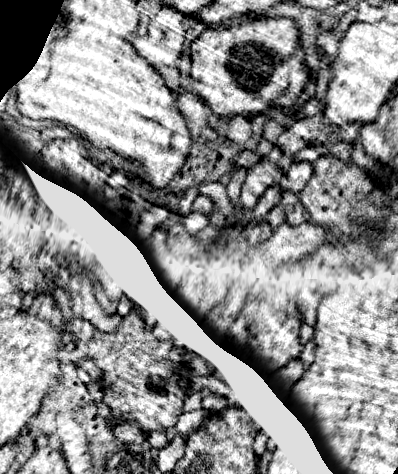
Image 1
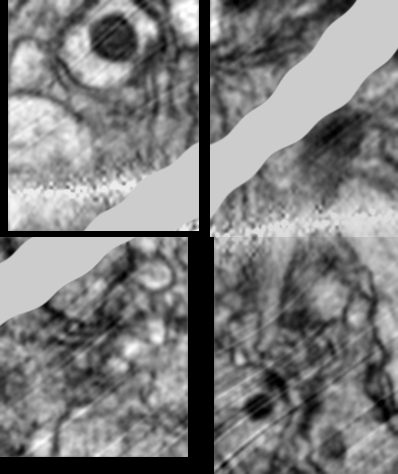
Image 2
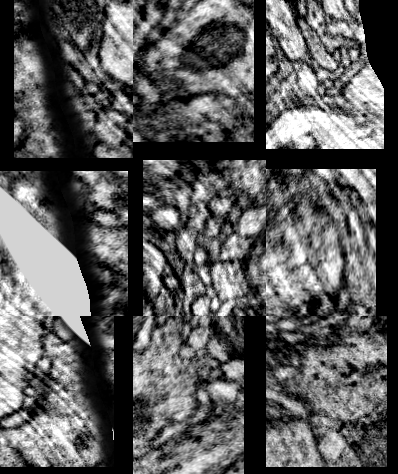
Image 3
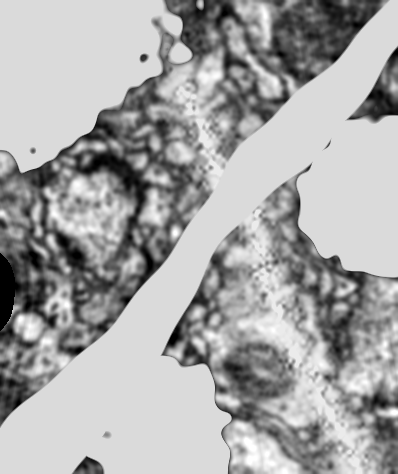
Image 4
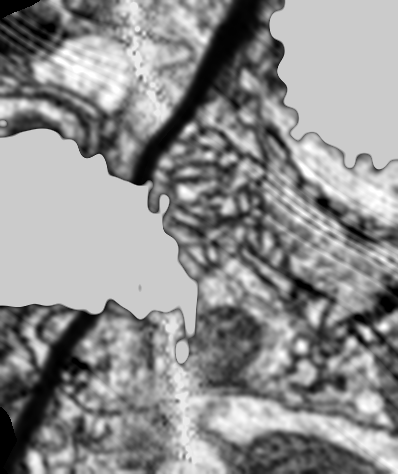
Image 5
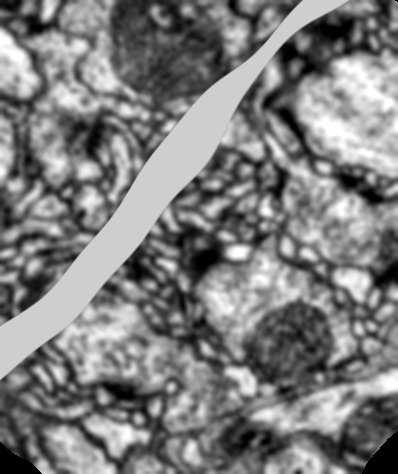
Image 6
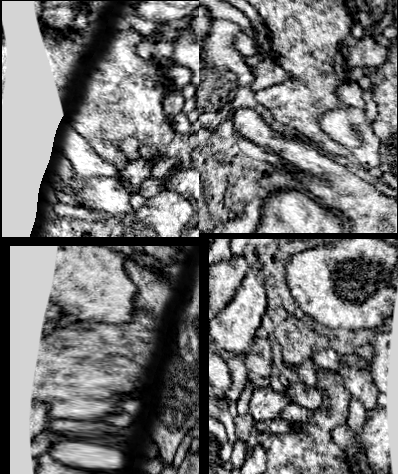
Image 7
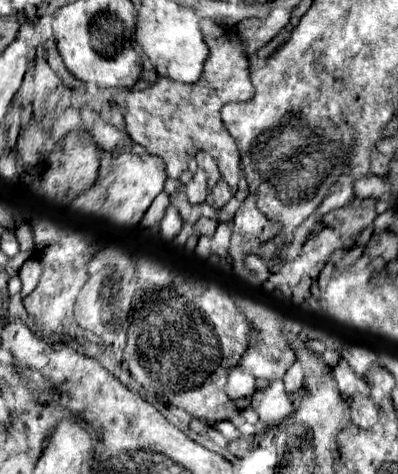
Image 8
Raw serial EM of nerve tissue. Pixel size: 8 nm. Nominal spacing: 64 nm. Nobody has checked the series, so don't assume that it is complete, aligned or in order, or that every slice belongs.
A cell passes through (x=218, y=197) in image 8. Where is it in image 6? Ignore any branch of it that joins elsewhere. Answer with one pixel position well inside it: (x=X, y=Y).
(x=144, y=132)

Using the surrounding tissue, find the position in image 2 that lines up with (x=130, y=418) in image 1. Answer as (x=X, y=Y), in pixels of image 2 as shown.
(x=252, y=450)

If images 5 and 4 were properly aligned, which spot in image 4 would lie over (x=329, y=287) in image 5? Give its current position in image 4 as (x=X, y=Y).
(x=357, y=362)

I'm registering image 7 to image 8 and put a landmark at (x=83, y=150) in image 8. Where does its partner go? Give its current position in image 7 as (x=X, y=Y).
(x=333, y=384)

